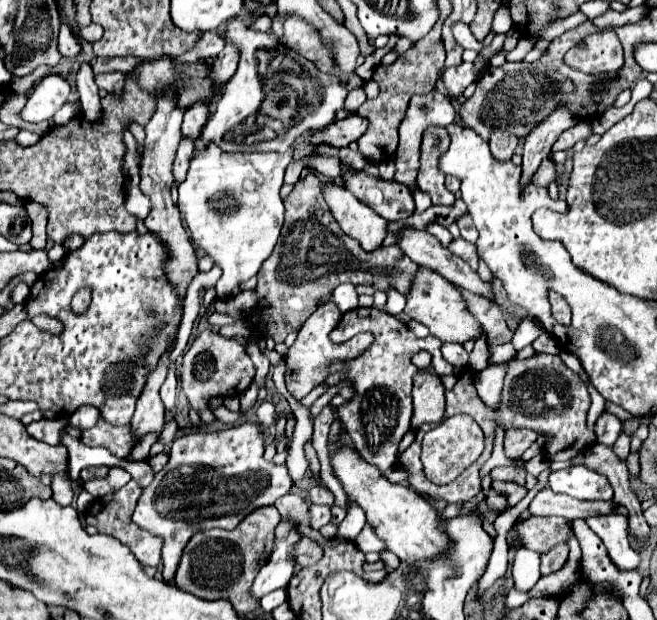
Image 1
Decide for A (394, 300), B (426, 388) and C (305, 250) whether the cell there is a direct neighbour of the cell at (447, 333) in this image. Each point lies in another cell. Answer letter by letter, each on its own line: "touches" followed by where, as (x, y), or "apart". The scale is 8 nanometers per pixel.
A: touches (405, 303)
B: apart
C: touches (411, 280)

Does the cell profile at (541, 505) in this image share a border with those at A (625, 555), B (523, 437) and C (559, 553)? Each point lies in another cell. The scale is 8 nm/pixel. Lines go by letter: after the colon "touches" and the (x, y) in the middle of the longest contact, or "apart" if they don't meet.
A: touches (599, 515)
B: apart
C: apart

